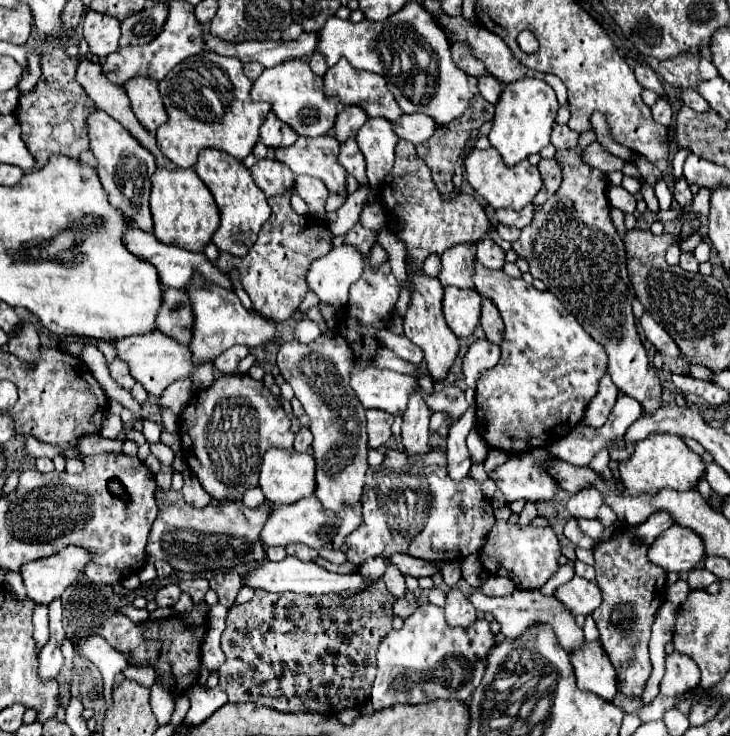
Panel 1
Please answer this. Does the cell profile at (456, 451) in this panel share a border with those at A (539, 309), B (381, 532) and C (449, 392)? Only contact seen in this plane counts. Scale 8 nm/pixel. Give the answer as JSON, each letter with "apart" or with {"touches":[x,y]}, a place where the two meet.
{"A":{"touches":[474,416]},"B":{"touches":[448,470]},"C":{"touches":[456,419]}}

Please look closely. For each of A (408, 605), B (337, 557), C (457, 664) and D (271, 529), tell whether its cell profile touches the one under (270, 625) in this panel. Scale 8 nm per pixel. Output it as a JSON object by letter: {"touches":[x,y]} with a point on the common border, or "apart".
{"A":{"touches":[392,608]},"B":"apart","C":{"touches":[376,662]},"D":"apart"}

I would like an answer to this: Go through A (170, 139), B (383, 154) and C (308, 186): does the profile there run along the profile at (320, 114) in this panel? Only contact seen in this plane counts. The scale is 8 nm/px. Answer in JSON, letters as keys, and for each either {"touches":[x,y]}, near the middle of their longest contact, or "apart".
{"A":{"touches":[258,100]},"B":"apart","C":"apart"}

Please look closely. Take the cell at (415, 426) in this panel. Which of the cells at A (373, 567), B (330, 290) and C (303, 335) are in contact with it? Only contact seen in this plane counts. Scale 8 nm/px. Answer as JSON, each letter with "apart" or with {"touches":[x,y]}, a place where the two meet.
{"A":"apart","B":"apart","C":"apart"}

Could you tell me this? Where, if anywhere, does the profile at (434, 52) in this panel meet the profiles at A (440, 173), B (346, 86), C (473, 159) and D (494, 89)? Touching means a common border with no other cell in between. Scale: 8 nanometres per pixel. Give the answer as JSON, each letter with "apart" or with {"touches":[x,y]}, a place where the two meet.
{"A":{"touches":[460,114]},"B":{"touches":[374,73]},"C":"apart","D":{"touches":[477,85]}}

